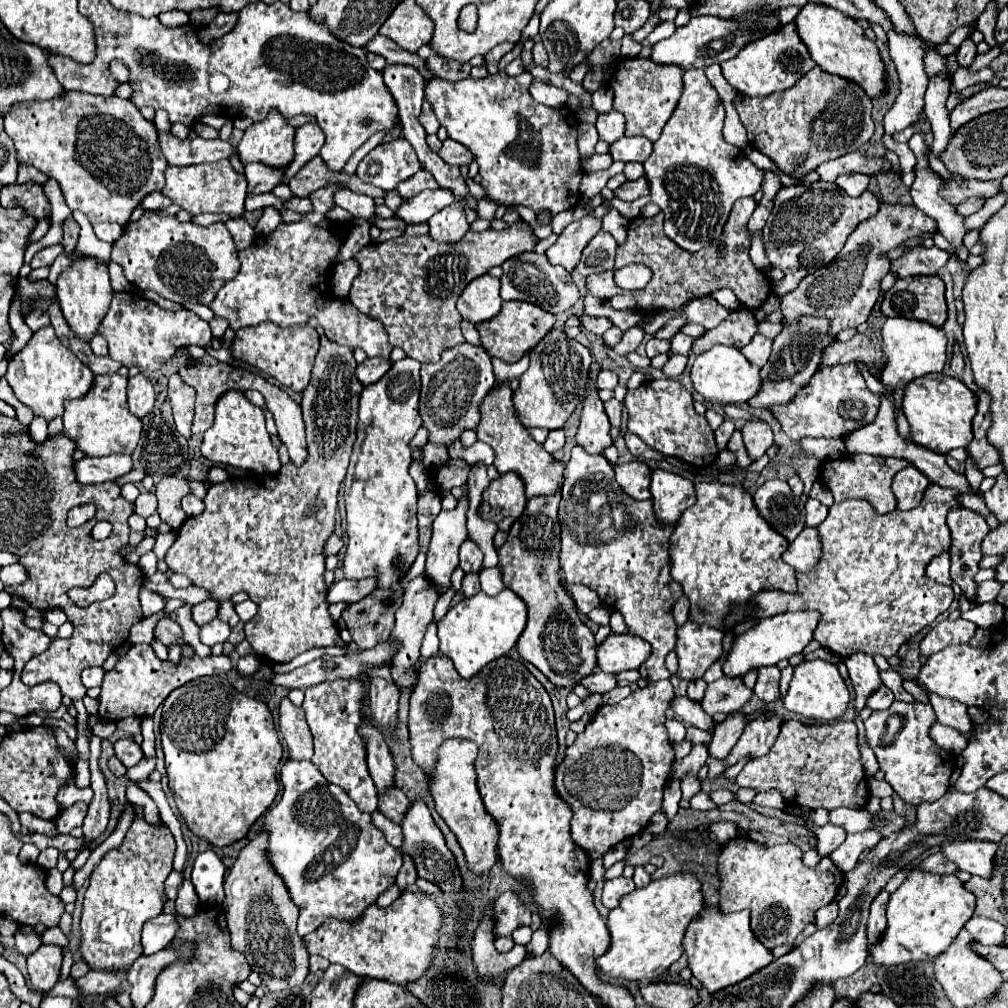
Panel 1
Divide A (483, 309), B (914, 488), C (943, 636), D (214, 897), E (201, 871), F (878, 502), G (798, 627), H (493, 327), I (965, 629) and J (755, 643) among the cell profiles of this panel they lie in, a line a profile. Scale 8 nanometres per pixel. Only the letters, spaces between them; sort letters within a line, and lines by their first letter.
A
B
C I
D E
F
G J
H

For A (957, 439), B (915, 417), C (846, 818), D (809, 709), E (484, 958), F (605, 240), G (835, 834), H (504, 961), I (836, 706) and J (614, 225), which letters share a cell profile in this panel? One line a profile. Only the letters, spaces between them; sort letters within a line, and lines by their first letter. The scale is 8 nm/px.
A B
C
D I
E H
F
G
J

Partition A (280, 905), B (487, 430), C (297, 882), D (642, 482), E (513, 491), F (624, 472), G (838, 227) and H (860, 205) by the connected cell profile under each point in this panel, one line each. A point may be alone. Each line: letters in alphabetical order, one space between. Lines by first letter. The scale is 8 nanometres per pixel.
A
B
C
D F
E
G H

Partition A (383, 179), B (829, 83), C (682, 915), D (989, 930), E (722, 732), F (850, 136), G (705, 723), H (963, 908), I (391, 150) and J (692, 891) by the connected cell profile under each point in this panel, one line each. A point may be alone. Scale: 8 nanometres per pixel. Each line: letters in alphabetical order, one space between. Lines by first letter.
A I
B F
C J
D
E
G
H

